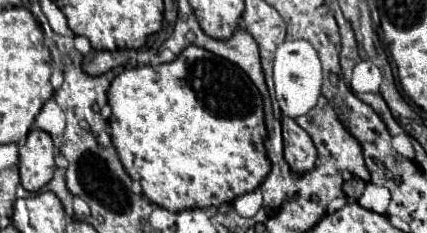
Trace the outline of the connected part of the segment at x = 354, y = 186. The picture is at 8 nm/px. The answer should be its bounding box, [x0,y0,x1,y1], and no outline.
[344,178,366,200]

